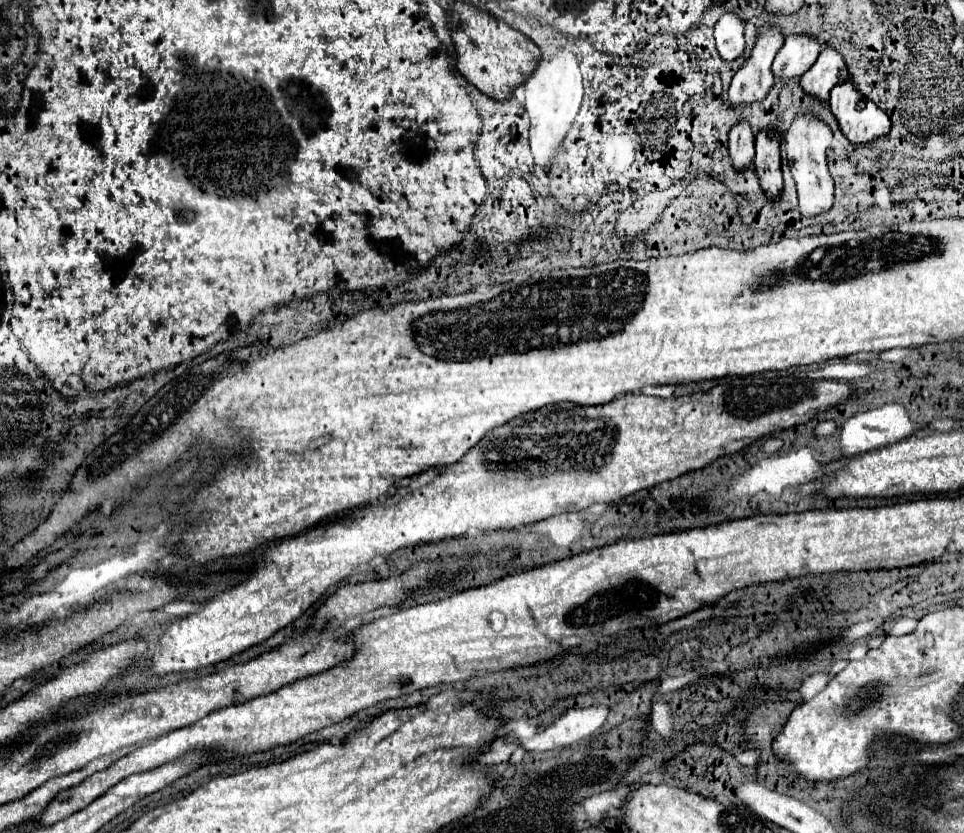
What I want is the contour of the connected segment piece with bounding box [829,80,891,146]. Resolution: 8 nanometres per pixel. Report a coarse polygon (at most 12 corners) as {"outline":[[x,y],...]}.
{"outline":[[851,86],[829,100],[843,136],[867,146],[891,130],[891,120]]}

